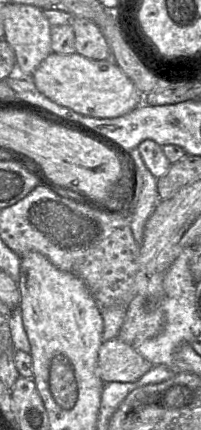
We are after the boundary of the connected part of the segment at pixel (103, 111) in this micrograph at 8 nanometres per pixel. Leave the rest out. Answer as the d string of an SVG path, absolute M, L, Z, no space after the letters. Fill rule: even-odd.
M51 52L31 76L36 88L53 102L96 118L123 116L142 104L142 95L113 60L91 60L78 53Z

